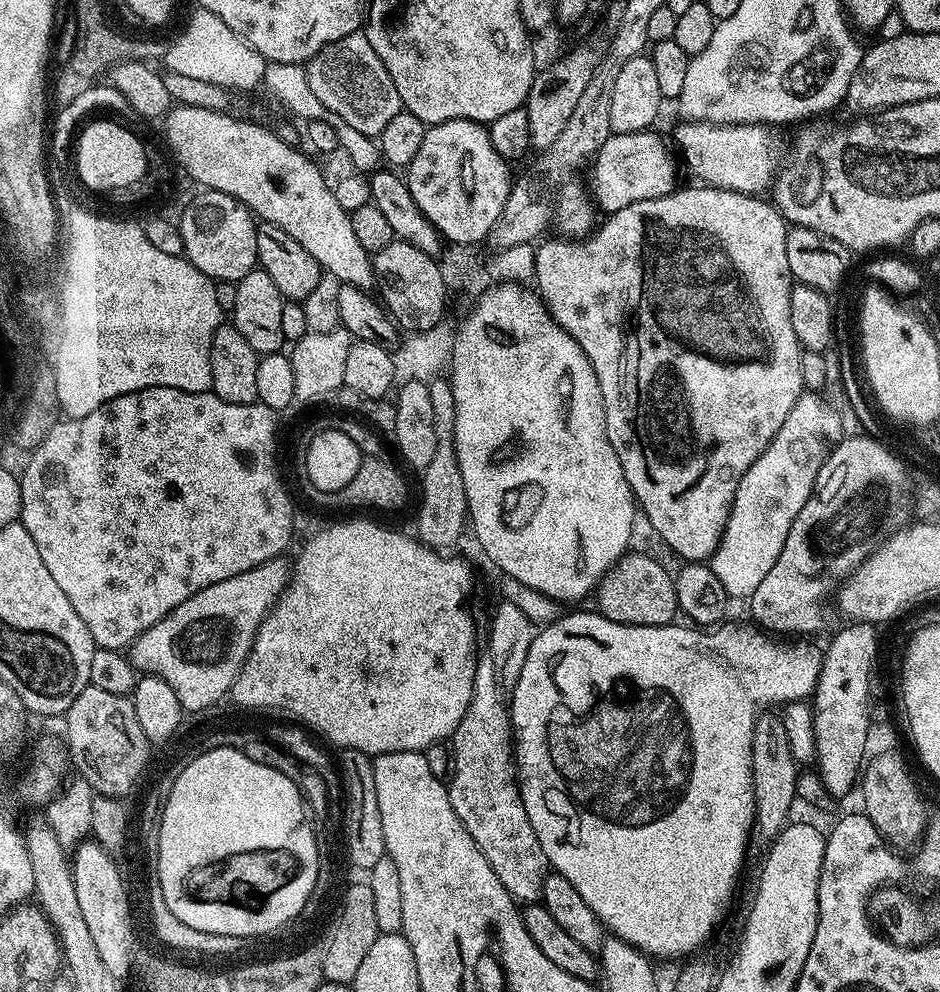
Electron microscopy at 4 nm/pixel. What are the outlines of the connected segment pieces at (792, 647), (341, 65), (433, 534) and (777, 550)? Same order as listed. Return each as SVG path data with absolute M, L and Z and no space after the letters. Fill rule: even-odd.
M591 610L591 611L592 611L592 612L572 612L572 613L570 613L570 614L569 614L569 616L566 616L566 614L564 614L564 615L561 615L561 616L560 616L560 617L559 617L559 619L556 619L556 620L555 620L555 621L553 621L553 622L552 622L552 623L551 623L551 624L546 624L546 625L543 625L543 627L541 627L541 628L540 628L540 629L539 629L539 632L538 632L538 634L537 634L537 637L536 637L536 638L534 638L534 640L533 640L533 644L532 644L532 645L531 645L531 646L530 646L530 650L529 650L529 654L527 654L527 656L526 656L526 664L525 664L525 666L524 666L524 667L523 667L523 668L522 668L522 674L520 674L520 675L519 675L519 677L518 677L518 682L517 682L517 684L516 684L516 685L515 685L515 686L514 686L514 687L513 687L513 688L512 688L512 690L511 690L511 691L510 691L510 715L511 715L511 717L512 717L512 730L513 730L513 733L514 733L514 759L515 759L515 761L516 761L516 771L517 771L517 773L518 773L518 783L519 783L519 786L520 786L520 797L521 797L521 798L522 798L522 802L523 802L523 803L524 803L524 805L525 805L525 806L526 806L526 818L530 818L530 826L534 826L534 834L535 834L535 835L536 835L536 837L537 837L537 838L538 838L538 846L542 846L542 854L546 854L546 858L547 858L547 859L548 859L548 863L549 863L549 865L550 865L550 868L551 868L551 871L552 871L552 872L553 872L553 873L555 873L555 875L558 875L558 876L561 876L561 877L562 877L562 878L566 878L566 882L570 882L570 886L574 886L574 890L578 890L578 894L582 894L582 899L583 899L583 900L584 900L584 901L585 901L585 902L586 902L586 906L590 906L590 910L594 910L594 914L595 914L595 915L596 915L596 917L598 917L598 919L600 919L600 921L602 921L602 923L604 923L604 926L605 926L605 929L607 929L607 931L608 931L608 932L609 932L609 933L611 933L611 935L614 935L614 936L617 936L617 937L619 937L619 938L620 938L620 939L622 939L622 940L625 940L625 941L627 941L627 943L629 943L629 944L632 944L632 945L633 945L633 947L635 947L635 948L638 948L638 949L640 949L640 950L641 950L641 952L643 952L643 953L645 953L645 954L647 954L647 955L648 955L648 956L649 956L649 957L652 957L652 958L657 958L657 957L656 957L656 956L682 956L682 957L681 957L681 958L684 958L684 957L687 957L687 956L688 956L688 955L689 955L689 954L692 954L692 953L694 953L694 952L696 952L696 950L697 950L697 949L699 949L699 948L700 948L700 947L701 947L701 945L703 945L703 944L704 944L704 943L705 943L705 942L703 942L703 940L704 940L704 939L706 939L706 938L707 938L707 936L708 936L708 935L710 935L710 934L711 934L711 932L712 932L712 931L714 931L714 930L715 930L715 928L716 928L716 923L718 923L718 922L719 922L719 920L720 920L720 919L722 919L722 918L723 918L723 916L724 916L724 911L726 911L726 910L727 910L727 908L728 908L728 899L730 899L730 898L731 898L731 896L732 896L732 887L734 887L734 886L735 886L735 884L736 884L736 875L738 875L738 874L739 874L739 872L740 872L740 863L742 863L742 862L743 862L743 860L744 860L744 847L746 847L746 846L747 846L747 844L748 844L748 846L749 846L749 844L750 844L750 833L751 833L751 830L752 830L752 824L753 824L753 803L752 803L752 735L753 735L753 734L754 734L754 726L755 726L755 725L756 725L756 718L757 718L757 715L758 715L758 713L759 713L759 712L760 712L760 711L761 711L761 708L760 708L760 700L782 700L782 701L781 701L781 702L788 702L788 701L791 701L791 700L792 700L792 699L793 699L793 696L794 696L794 695L792 695L792 683L794 683L794 682L795 682L795 680L796 680L796 668L795 668L795 664L804 664L804 680L805 680L805 682L806 682L806 683L808 683L808 686L814 686L814 685L816 685L816 683L817 683L817 682L818 682L818 678L819 678L819 677L820 677L820 667L821 667L821 666L822 666L822 662L823 662L823 661L824 661L824 658L823 658L823 655L822 655L822 652L821 652L821 649L819 649L819 650L818 650L818 649L816 649L816 648L815 648L815 646L814 646L814 645L812 645L812 644L779 644L779 642L778 642L778 641L776 641L776 640L779 640L779 639L776 639L776 638L773 638L773 637L772 637L772 636L771 636L771 635L768 635L768 634L765 634L765 633L764 633L764 632L763 632L763 631L761 631L761 629L760 629L760 628L759 628L759 627L756 627L756 626L753 626L753 625L752 625L752 624L751 624L751 623L748 623L748 624L749 624L749 625L748 625L748 624L728 624L728 623L729 623L729 622L724 622L724 623L721 623L721 624L720 624L720 625L719 625L719 626L716 626L716 627L713 627L713 628L712 628L712 629L711 629L711 630L701 630L701 629L700 629L700 628L699 628L699 627L696 627L696 626L687 626L687 627L688 627L688 628L683 628L683 626L682 626L682 625L680 625L680 622L673 622L673 623L671 623L671 624L663 624L663 625L662 625L662 626L661 626L661 628L659 628L659 627L658 627L658 626L634 626L634 625L633 625L633 624L619 624L619 623L618 623L618 622L610 622L610 618L606 618L606 617L605 617L605 616L602 616L602 615L600 615L600 613L599 613L599 611L596 611L596 610Z
M363 31L351 32L346 38L328 43L312 56L306 70L310 90L317 95L318 102L345 119L359 133L377 137L390 120L403 111L394 80Z
M436 378L428 384L430 401L434 412L434 433L437 435L437 446L434 451L434 458L430 464L422 469L424 481L420 484L420 513L416 516L416 532L421 544L425 548L433 550L448 550L451 544L460 540L460 535L466 532L466 517L468 514L468 499L466 490L462 486L462 470L458 466L458 454L456 453L456 403L452 393L451 383L447 379Z
M816 390L801 392L798 402L794 402L794 410L782 422L782 430L774 434L767 450L746 470L736 487L724 537L710 557L710 566L722 586L726 586L729 597L751 598L754 590L758 590L758 582L778 562L794 518L810 498L830 445L845 435L839 414L820 395Z

